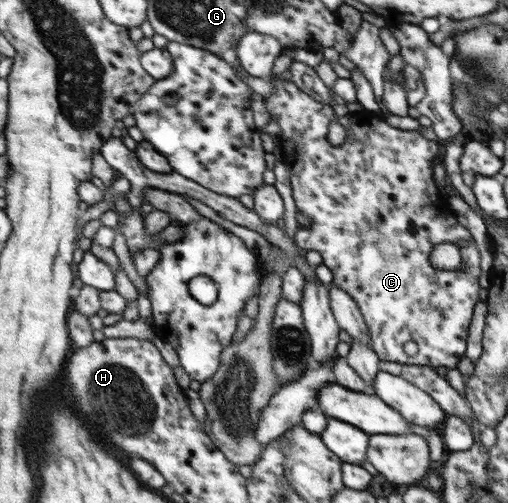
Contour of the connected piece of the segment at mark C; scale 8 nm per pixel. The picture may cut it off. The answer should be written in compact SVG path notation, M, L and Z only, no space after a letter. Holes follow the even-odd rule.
M286 76L279 78L270 78L273 91L269 97L261 98L264 107L269 115L272 115L272 119L279 126L278 146L280 149L280 161L289 168L289 182L292 189L292 198L296 211L308 217L309 224L307 226L298 226L295 233L293 233L294 243L305 251L317 251L321 256L321 265L325 265L331 272L331 284L340 286L345 290L345 293L349 294L349 297L353 298L356 302L357 309L361 313L361 317L364 318L366 326L368 327L368 336L370 337L370 347L377 354L377 357L381 361L390 361L393 363L400 363L403 365L423 365L430 368L446 367L447 369L453 369L461 357L461 353L465 351L465 337L467 337L467 325L471 321L471 313L473 313L473 305L479 301L477 299L477 275L479 275L479 257L477 257L477 246L473 241L471 234L463 227L456 218L456 215L449 215L447 213L447 203L445 199L441 197L441 193L435 189L433 185L433 179L431 179L431 161L437 153L437 145L433 143L433 140L427 141L423 139L417 130L403 131L389 127L386 123L383 123L381 117L377 115L367 115L367 121L363 119L353 119L353 116L349 113L343 116L335 116L329 104L321 104L309 96L307 96L303 90L301 90L295 83L287 79ZM335 119L345 132L343 143L338 146L331 146L327 142L327 125L331 123L331 120ZM435 244L453 244L458 246L460 253L460 265L452 271L442 271L439 269L433 269L429 263L429 254ZM405 343L415 343L417 352L414 355L407 355L403 351L403 345Z

